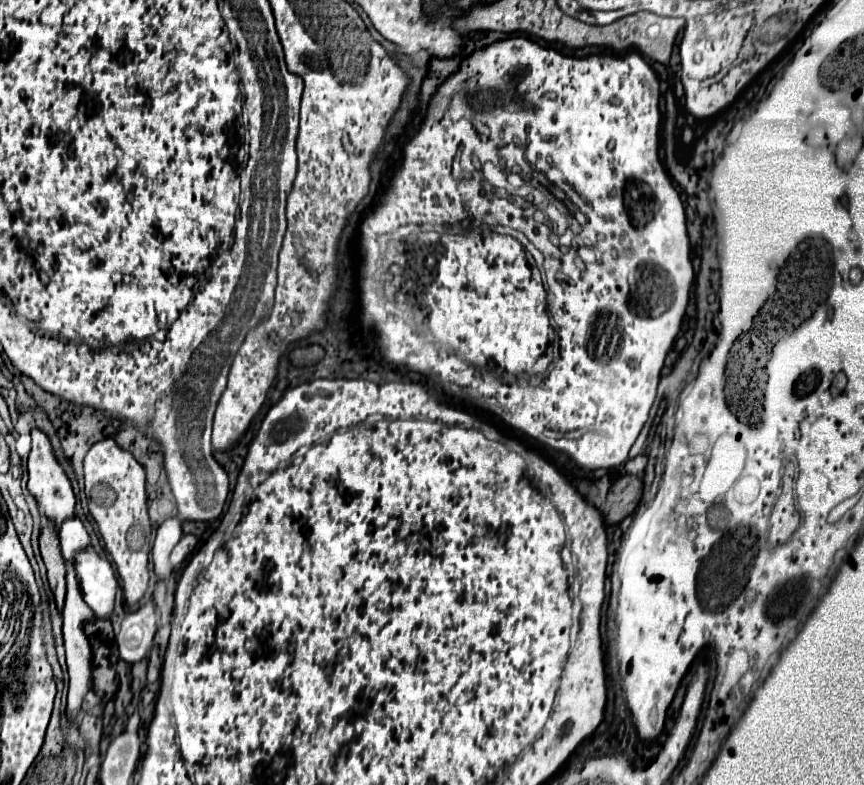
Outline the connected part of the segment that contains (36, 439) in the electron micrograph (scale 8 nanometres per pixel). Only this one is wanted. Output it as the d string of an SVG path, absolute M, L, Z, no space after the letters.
M32 429L30 435L32 435L32 451L30 451L30 457L28 457L28 491L36 499L38 507L42 507L42 513L50 521L54 521L56 525L62 525L64 521L76 517L74 515L76 497L72 493L72 485L70 485L64 469L56 461L46 433L40 431L40 429Z

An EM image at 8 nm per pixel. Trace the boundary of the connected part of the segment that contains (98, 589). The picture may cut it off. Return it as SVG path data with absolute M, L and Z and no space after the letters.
M86 549L86 553L74 559L74 567L84 601L94 611L96 619L108 619L114 611L114 597L118 587L110 561L100 557L94 549Z

